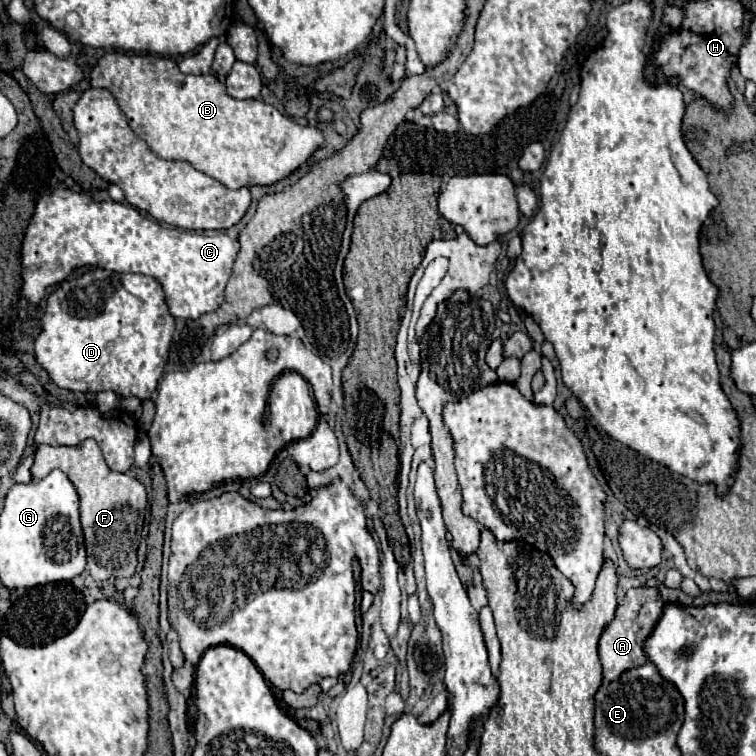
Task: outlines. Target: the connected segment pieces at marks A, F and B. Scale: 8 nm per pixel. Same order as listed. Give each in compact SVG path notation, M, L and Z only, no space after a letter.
M637 587L637 589L629 589L625 593L623 601L617 605L613 621L605 625L601 639L599 639L599 659L601 659L605 681L613 681L623 671L647 663L647 657L643 653L643 641L649 637L653 625L657 623L657 619L663 611L663 605L665 605L665 601L661 599L659 591L651 589L651 587Z
M85 439L73 447L37 445L31 475L41 479L49 475L51 469L61 469L79 493L79 513L87 547L87 571L91 577L95 581L131 577L137 567L137 547L141 541L147 507L145 487L125 473L111 471L101 455L99 445L93 439Z
M111 51L91 69L89 83L113 93L131 129L157 157L189 161L229 189L277 183L323 145L315 127L295 123L261 99L233 99L215 75L185 75L171 57Z

